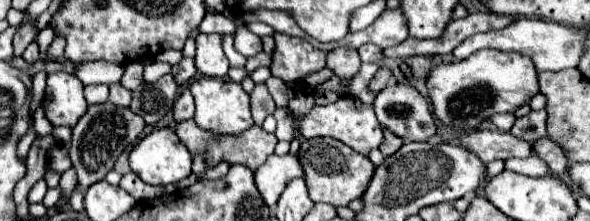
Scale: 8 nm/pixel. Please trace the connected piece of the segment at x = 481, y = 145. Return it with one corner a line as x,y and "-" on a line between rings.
474,130
460,138
460,146
472,150
484,162
492,162
496,158
528,158
534,156
532,142
516,138
510,132
500,130

